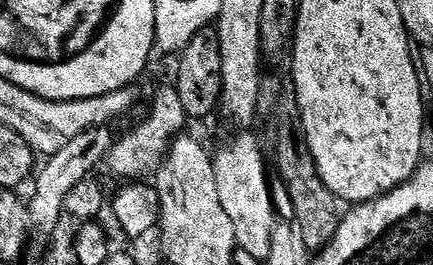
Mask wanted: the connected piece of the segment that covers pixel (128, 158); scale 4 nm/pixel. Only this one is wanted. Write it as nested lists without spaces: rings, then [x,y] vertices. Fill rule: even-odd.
[[[167,86],[161,89],[152,98],[147,117],[132,132],[125,133],[120,140],[118,137],[112,143],[109,153],[110,175],[127,182],[139,182],[158,172],[159,165],[163,163],[167,149],[171,146],[171,141],[186,129],[183,128],[186,124],[189,124],[189,117],[185,114],[181,106],[181,98],[175,93],[174,87]]]

